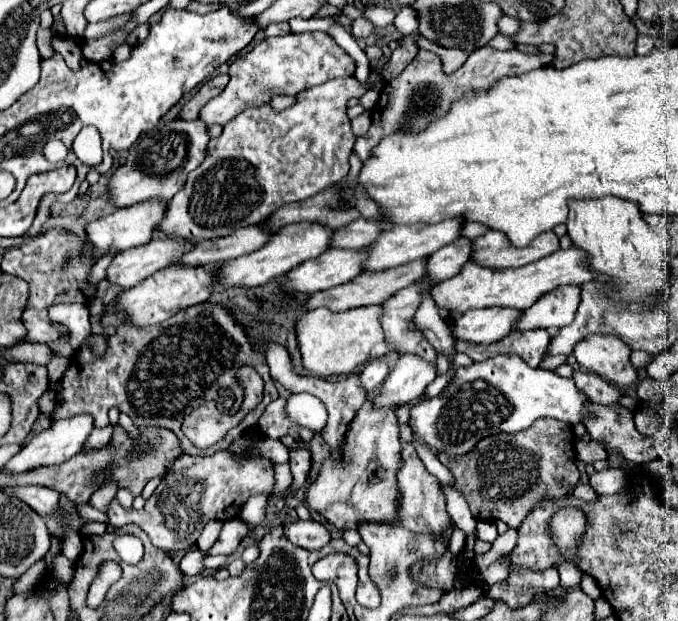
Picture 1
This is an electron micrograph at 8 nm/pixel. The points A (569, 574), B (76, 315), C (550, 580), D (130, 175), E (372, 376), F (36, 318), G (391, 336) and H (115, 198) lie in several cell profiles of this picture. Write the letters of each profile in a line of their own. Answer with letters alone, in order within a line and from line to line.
A
B
C
D H
E
F
G

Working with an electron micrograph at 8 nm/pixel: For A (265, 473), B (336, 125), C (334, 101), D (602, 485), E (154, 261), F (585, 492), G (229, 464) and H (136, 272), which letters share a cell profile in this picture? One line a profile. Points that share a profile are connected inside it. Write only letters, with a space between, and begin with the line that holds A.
A G
B C
D
E H
F

